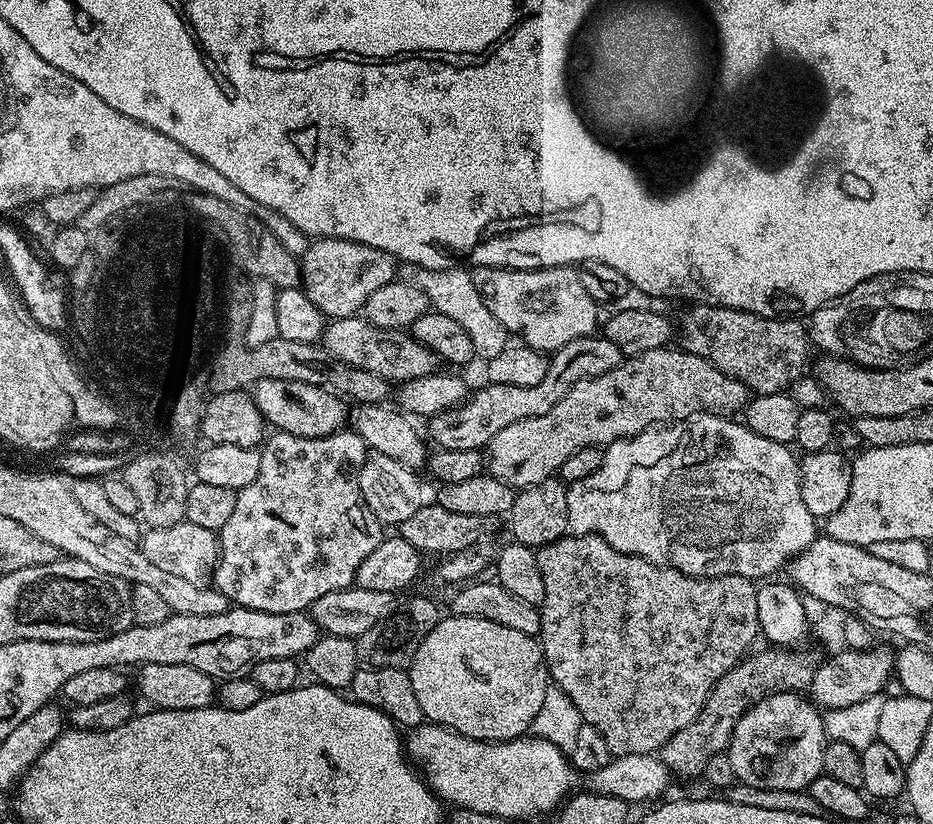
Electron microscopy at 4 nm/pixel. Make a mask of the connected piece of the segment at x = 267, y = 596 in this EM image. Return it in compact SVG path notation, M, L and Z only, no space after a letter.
M279 430L273 431L271 434L273 436L270 437L271 435L269 435L259 449L260 465L258 466L258 478L254 478L254 482L250 482L250 486L241 488L236 493L234 514L230 514L230 519L226 521L226 526L222 526L218 533L220 559L216 562L214 587L222 594L226 594L229 602L241 608L269 612L270 614L304 612L311 609L312 604L318 602L318 598L322 598L324 594L353 587L356 579L356 571L360 563L380 545L382 539L382 533L380 533L382 531L381 522L368 509L360 493L360 471L364 465L364 459L368 457L370 449L365 444L363 438L351 430L341 430L329 436L323 436L322 438L302 438L301 436L295 436L289 432L281 432Z

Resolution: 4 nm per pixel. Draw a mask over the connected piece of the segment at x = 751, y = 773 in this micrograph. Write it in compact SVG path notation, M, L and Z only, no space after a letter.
M774 692L759 697L742 714L742 718L738 718L726 754L730 758L730 766L734 766L734 774L739 783L762 790L803 792L810 782L814 782L814 778L823 773L822 758L826 743L824 718L821 709L811 699L804 698L799 692Z

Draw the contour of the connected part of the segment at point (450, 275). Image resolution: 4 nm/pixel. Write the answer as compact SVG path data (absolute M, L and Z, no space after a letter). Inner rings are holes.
M401 263L398 276L401 281L409 280L418 291L424 292L425 298L432 303L429 305L435 311L446 314L446 318L454 318L454 322L458 322L458 326L462 326L462 330L470 334L470 342L474 342L476 356L481 361L486 362L494 358L494 354L502 354L502 350L508 347L509 332L502 326L502 322L498 322L498 318L494 318L494 314L490 314L486 302L482 302L472 281L472 273L467 267L465 269L447 268L447 266L423 268L417 264Z

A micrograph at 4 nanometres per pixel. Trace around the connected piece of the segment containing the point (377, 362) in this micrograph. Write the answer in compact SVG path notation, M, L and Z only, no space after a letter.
M360 314L338 316L325 323L322 347L331 359L341 360L370 374L378 374L389 382L413 380L437 372L442 364L440 357L422 346L422 342L418 342L407 331L396 330L392 326L372 324Z

